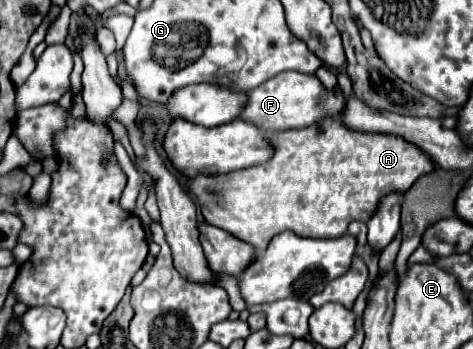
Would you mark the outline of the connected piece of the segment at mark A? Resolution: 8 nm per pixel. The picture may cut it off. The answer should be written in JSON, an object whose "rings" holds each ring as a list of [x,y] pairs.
{"rings":[[[325,117],[303,129],[269,133],[267,141],[275,151],[267,163],[225,175],[199,175],[189,183],[189,193],[195,197],[209,225],[225,229],[259,251],[263,251],[269,241],[283,231],[293,231],[299,237],[315,239],[341,237],[351,221],[369,221],[383,195],[389,191],[403,193],[421,175],[425,175],[425,171],[433,169],[433,161],[421,149],[405,143],[405,139],[395,135],[349,131],[335,117]]]}

